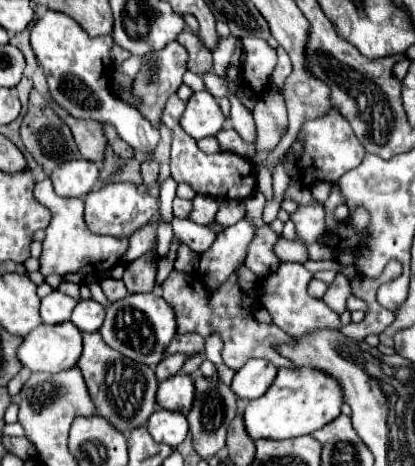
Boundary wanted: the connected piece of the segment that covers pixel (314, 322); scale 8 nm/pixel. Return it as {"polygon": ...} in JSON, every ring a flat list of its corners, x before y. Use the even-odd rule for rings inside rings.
{"polygon":[[284,263,276,273,270,275,268,289,262,295,262,305,270,311,274,323,284,329,288,335,292,337,300,337,308,331,314,329,322,329,322,327,332,327,332,329,340,329,340,319,338,313,334,313,322,299,314,299,308,295,306,287,312,279,312,273,306,271,300,263]]}

